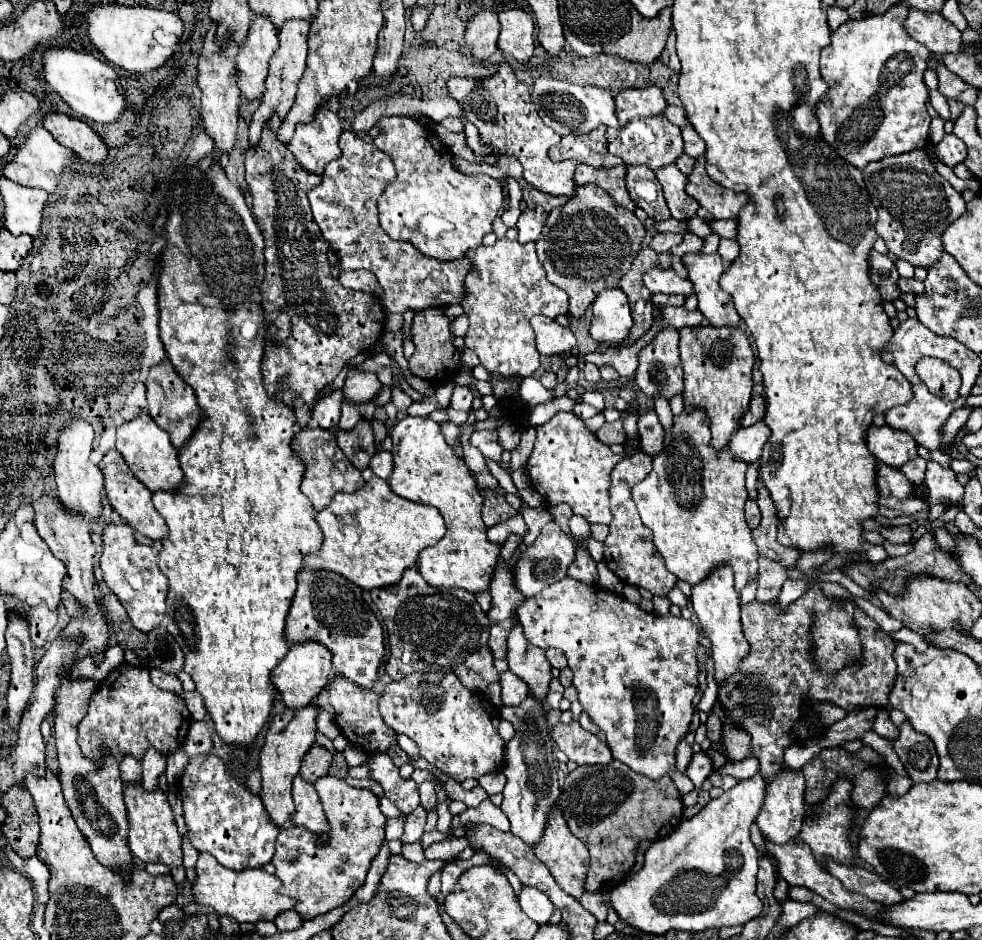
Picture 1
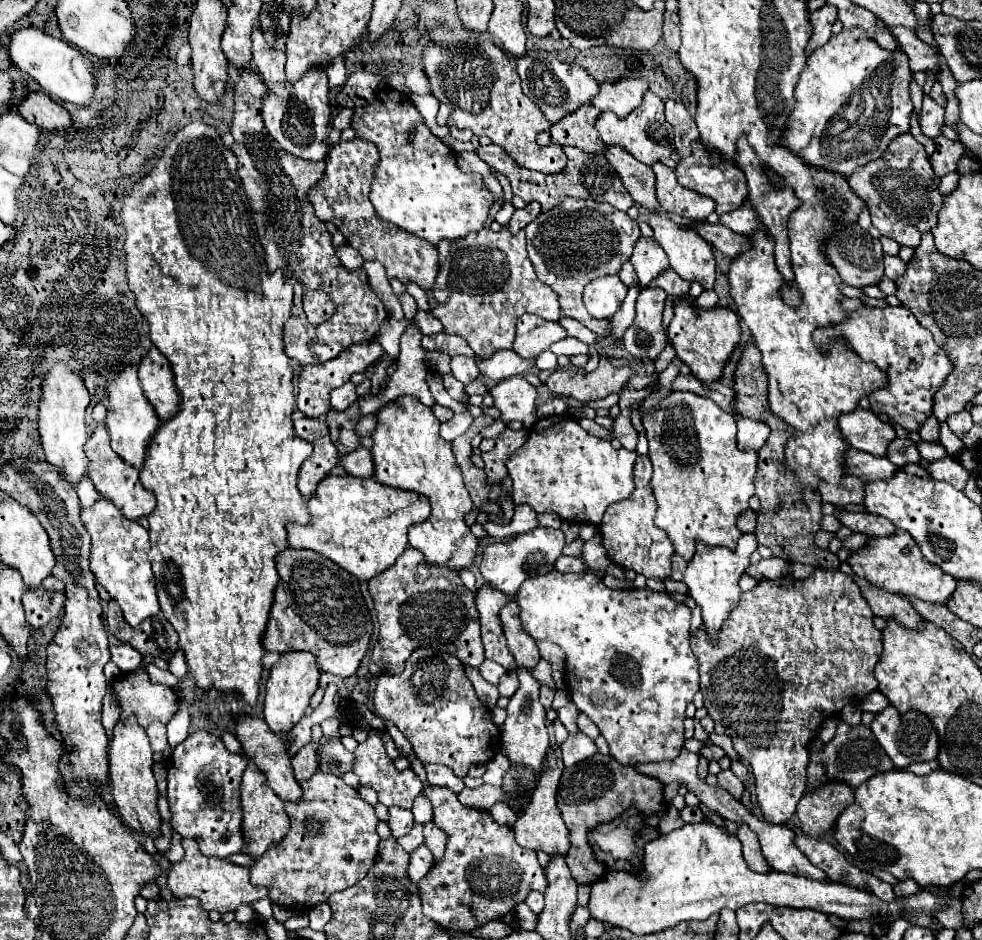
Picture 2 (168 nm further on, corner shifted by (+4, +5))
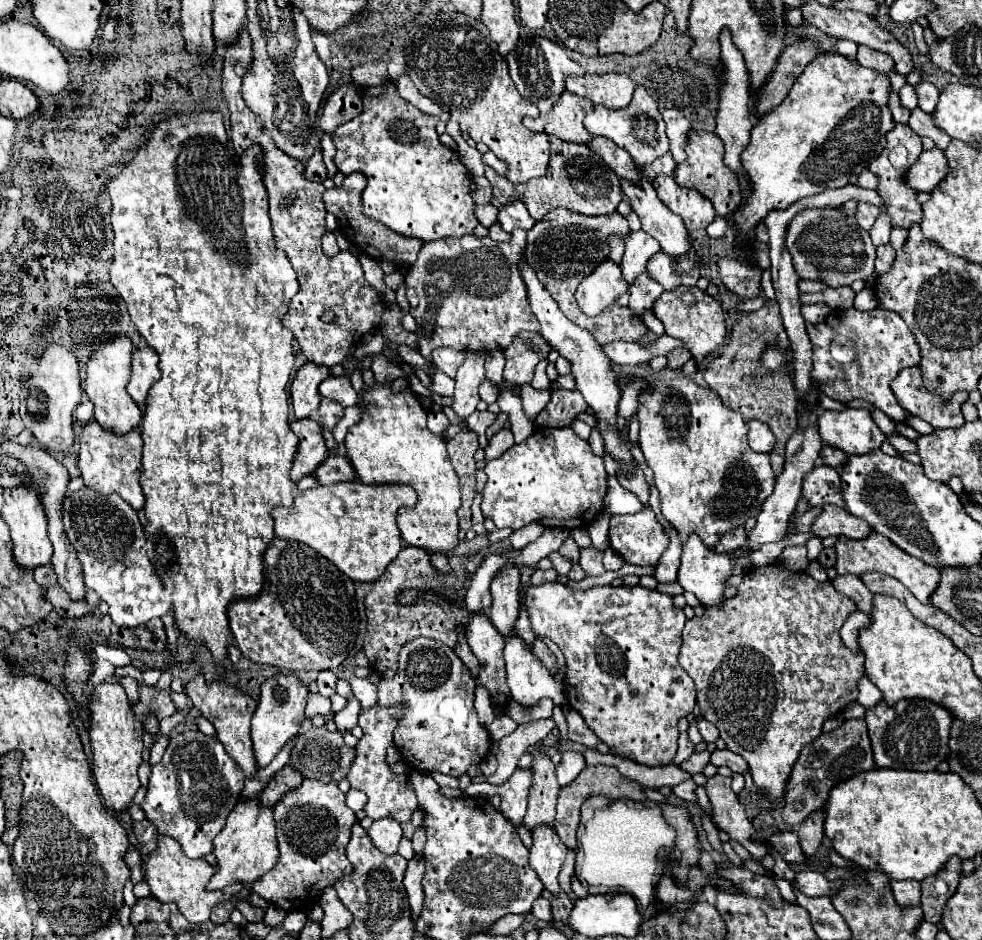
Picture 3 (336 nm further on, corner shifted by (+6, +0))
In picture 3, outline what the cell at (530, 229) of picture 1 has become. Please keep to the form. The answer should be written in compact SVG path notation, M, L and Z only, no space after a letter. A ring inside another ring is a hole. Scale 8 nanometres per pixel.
M516 201L516 203L504 205L504 207L500 209L498 223L502 225L502 229L504 229L506 233L512 233L514 229L524 229L524 231L528 231L528 229L534 227L536 221L530 217L526 205L524 205L522 201Z

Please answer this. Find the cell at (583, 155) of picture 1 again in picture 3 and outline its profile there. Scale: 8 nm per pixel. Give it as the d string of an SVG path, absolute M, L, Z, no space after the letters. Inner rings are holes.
M566 91L558 103L554 105L554 111L540 117L526 117L526 127L534 133L546 133L554 135L562 141L574 141L574 143L588 143L590 133L584 127L584 117L594 111L594 105L590 101L576 97L574 93Z

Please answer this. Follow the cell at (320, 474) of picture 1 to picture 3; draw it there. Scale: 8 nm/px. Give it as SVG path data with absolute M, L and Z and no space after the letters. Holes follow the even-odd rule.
M296 419L290 423L292 431L298 435L298 455L294 459L290 479L298 483L302 477L312 475L314 469L328 457L328 449L322 435L322 425L314 419Z

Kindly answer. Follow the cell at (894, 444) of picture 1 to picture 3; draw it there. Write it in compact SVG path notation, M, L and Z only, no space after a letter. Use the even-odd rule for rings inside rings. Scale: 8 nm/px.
M866 409L824 411L818 417L818 433L824 443L850 455L866 455L886 441Z

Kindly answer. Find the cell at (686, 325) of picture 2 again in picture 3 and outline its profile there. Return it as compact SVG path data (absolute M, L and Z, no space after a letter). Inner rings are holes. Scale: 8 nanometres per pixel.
M680 287L676 291L664 291L654 305L654 315L664 323L666 335L676 337L690 349L696 363L702 363L708 353L716 351L728 339L728 327L720 303L698 287Z

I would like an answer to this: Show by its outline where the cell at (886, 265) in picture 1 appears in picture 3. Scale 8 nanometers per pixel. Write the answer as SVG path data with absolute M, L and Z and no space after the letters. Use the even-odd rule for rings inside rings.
M822 207L822 209L804 209L798 213L798 217L792 219L786 231L786 249L792 255L794 269L802 279L820 279L828 283L830 287L848 287L854 281L862 279L866 281L874 273L874 259L876 259L876 245L872 243L868 231L864 231L856 217L842 215L834 207Z

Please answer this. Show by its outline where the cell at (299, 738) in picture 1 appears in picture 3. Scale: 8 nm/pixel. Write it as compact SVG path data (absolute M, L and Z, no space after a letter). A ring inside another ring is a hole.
M258 799L254 801L238 801L238 805L228 815L226 827L214 839L214 855L218 859L218 873L212 877L206 889L224 889L232 883L244 881L246 889L240 899L250 895L250 885L268 873L278 859L278 841L276 841L276 823L272 817L272 809L260 807Z

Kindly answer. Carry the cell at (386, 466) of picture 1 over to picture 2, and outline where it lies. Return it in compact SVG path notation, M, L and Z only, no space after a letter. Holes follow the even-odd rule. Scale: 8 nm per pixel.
M356 448L348 454L340 454L340 464L350 476L358 478L372 476L372 454L366 448Z

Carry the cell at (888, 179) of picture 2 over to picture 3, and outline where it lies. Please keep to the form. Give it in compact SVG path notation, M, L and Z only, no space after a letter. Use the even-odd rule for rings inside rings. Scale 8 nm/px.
M896 123L896 127L886 135L886 149L868 167L878 177L876 193L884 201L882 213L886 213L892 219L892 227L902 227L906 231L910 229L912 223L922 221L922 205L918 203L920 193L914 193L914 189L910 189L910 185L906 185L906 169L910 169L910 165L914 165L914 161L918 159L920 153L922 153L922 139L908 125Z

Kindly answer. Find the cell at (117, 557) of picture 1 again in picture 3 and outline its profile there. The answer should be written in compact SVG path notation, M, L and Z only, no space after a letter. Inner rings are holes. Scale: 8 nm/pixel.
M84 487L76 493L68 493L64 499L64 529L68 531L72 545L78 549L78 559L82 563L86 587L96 591L98 597L110 605L108 613L116 625L138 627L170 611L170 599L164 593L164 587L156 577L148 555L144 553L144 529L138 521L136 511L124 499L120 499L116 493L102 495L90 487Z

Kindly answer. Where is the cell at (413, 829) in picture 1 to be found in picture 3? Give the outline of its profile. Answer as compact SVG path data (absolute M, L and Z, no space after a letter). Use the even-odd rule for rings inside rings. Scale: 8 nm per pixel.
M382 817L372 823L368 835L382 853L390 855L396 853L398 849L398 843L402 839L402 827L398 825L398 821L390 821L390 817Z

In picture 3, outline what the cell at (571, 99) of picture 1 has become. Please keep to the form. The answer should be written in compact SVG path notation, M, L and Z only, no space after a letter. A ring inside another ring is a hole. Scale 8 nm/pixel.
M522 35L514 51L506 55L506 61L510 65L510 77L518 89L518 93L532 105L540 109L540 113L550 113L554 109L558 97L566 91L566 77L568 75L582 75L586 73L582 65L572 61L566 53L566 49L560 43L554 43L546 37L526 37Z

